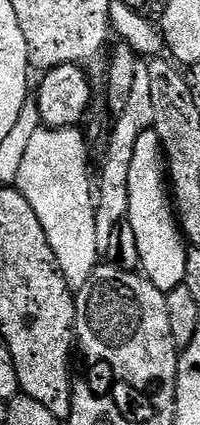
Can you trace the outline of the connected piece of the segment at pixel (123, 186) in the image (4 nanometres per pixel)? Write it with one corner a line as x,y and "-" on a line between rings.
140,60
135,67
135,83
132,85
131,97
125,103
124,110
117,115
117,120
108,152
106,162
100,178
100,190
97,189
95,212
96,218
96,252
100,258
108,254
109,240
116,225
123,223
129,215
128,212
128,171
132,164
133,151
140,134
149,131
155,122
152,101
152,82
149,81
148,62

